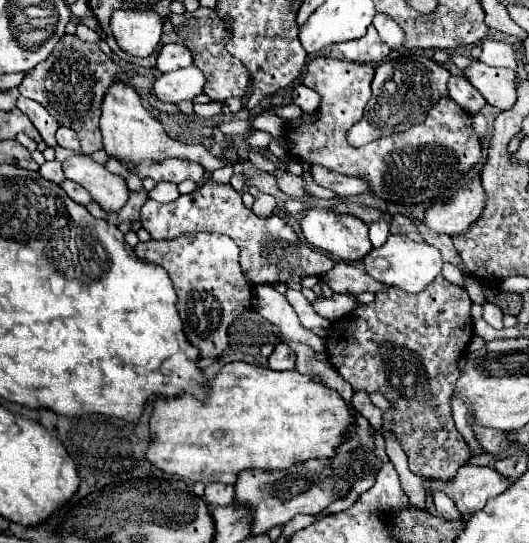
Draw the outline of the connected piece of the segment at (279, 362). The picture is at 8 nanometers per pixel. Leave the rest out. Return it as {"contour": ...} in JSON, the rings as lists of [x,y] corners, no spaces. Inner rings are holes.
{"contour":[[[280,342],[274,348],[272,356],[268,358],[268,368],[278,370],[278,372],[282,372],[282,370],[294,370],[294,364],[296,364],[294,350],[288,344],[284,344],[284,342]]]}

